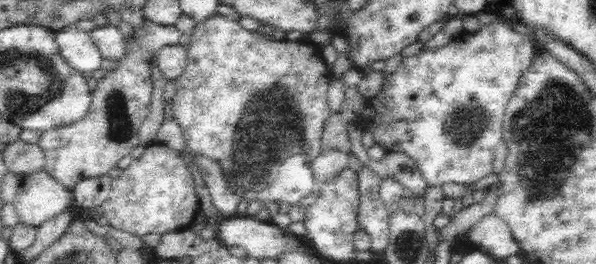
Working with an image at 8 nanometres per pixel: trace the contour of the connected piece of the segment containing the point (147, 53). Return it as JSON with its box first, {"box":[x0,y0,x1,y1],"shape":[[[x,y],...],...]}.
{"box":[38,16,180,188],"shape":[[[144,16],[140,23],[132,26],[131,32],[124,36],[122,55],[114,60],[115,66],[99,78],[95,89],[90,92],[89,106],[83,118],[41,132],[38,143],[45,152],[45,171],[72,188],[80,179],[108,173],[140,144],[139,131],[155,86],[153,60],[161,48],[177,45],[180,34],[175,25],[157,24]]]}

